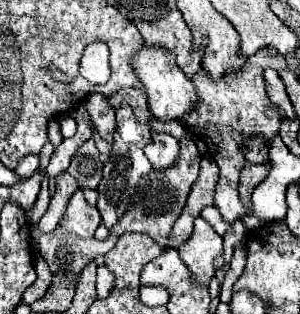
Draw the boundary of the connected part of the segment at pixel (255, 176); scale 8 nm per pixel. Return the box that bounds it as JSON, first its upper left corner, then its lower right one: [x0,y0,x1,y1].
[240,163,270,213]

